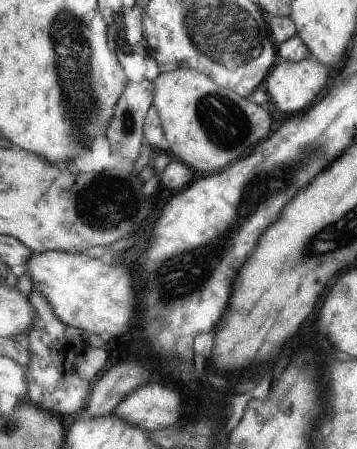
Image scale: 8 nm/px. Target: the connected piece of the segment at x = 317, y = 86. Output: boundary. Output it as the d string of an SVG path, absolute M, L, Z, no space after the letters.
M278 58L275 66L272 66L271 74L268 74L266 82L264 82L264 89L270 97L269 105L274 110L292 114L292 112L300 112L306 106L310 106L310 102L314 102L314 98L322 92L322 88L328 82L328 66L318 62L314 58L306 58L304 61L292 62Z

